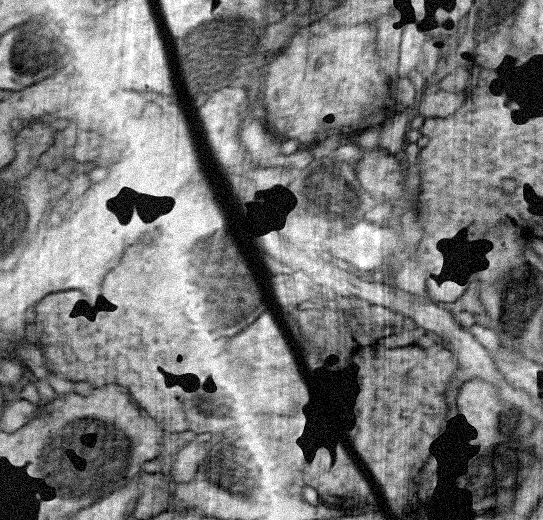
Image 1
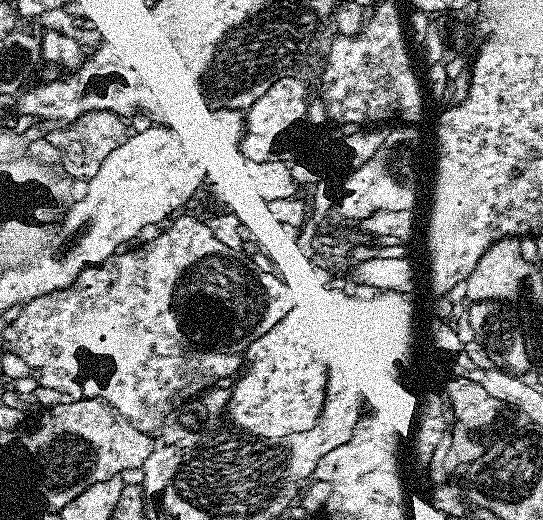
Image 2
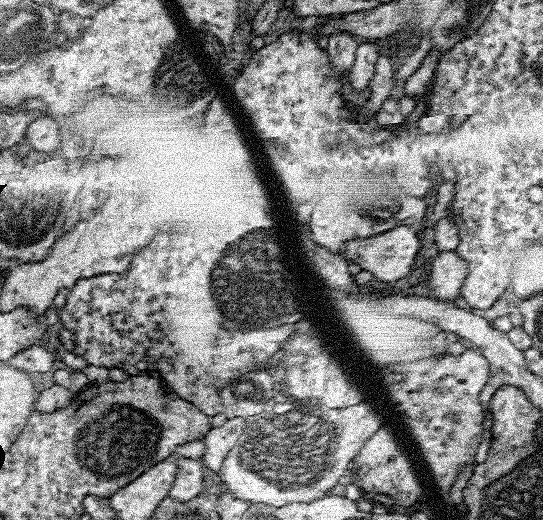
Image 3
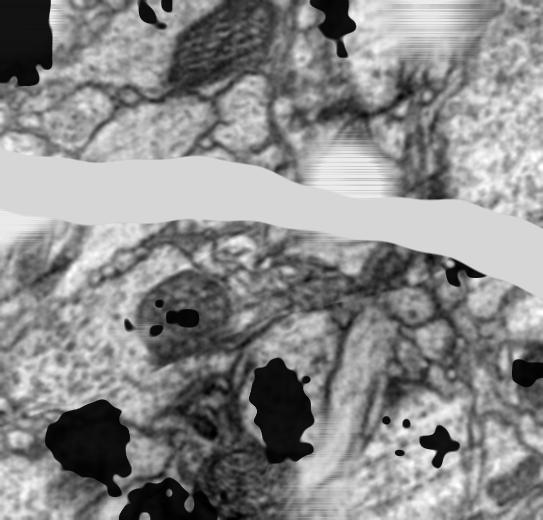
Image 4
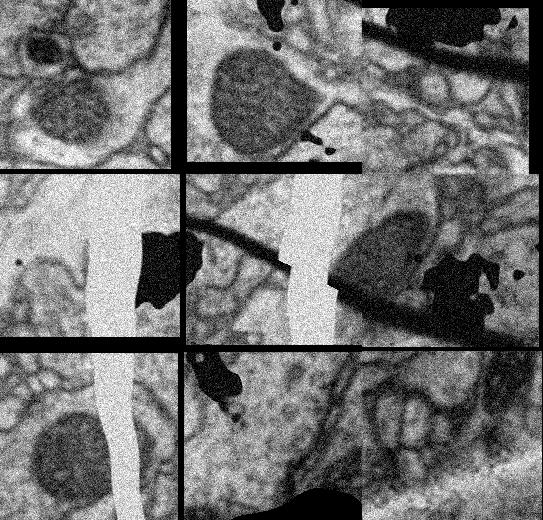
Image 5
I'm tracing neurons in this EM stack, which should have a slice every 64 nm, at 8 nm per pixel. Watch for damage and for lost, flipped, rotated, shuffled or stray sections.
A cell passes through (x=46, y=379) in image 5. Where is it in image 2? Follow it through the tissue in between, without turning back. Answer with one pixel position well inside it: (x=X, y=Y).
(x=47, y=398)

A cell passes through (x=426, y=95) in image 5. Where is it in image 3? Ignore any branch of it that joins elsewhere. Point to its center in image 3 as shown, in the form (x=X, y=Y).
(x=450, y=273)

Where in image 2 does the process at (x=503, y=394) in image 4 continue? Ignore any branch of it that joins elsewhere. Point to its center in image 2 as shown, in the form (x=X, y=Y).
(x=477, y=355)

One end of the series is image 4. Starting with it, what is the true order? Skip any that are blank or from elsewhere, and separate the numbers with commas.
4, 2, 3, 1, 5

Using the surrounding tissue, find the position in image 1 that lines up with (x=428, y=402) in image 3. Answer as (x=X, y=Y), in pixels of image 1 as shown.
(x=401, y=391)

